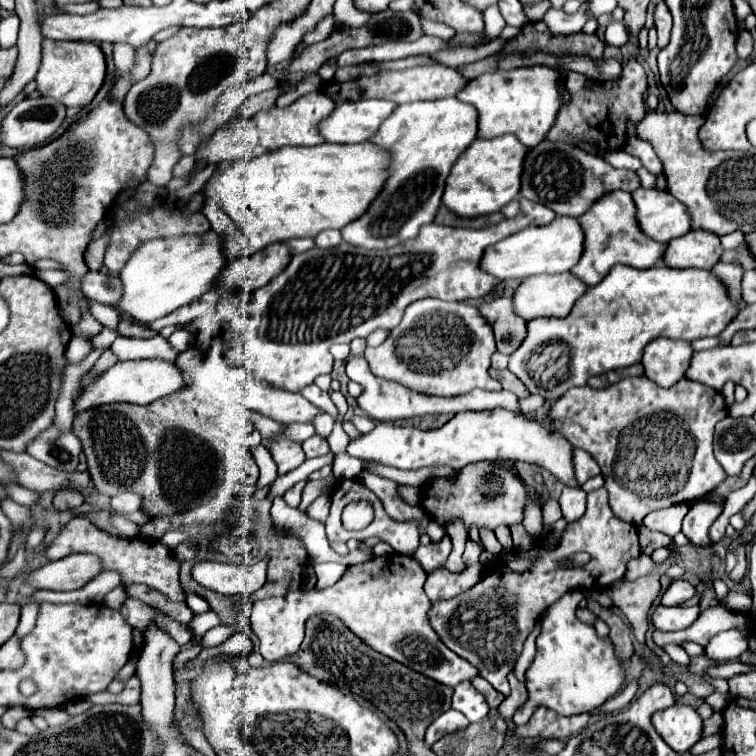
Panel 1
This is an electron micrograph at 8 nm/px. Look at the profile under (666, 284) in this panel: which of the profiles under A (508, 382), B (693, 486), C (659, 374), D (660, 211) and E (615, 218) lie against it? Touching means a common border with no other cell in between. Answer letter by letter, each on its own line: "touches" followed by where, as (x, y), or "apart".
A: touches (519, 379)
B: touches (571, 388)
C: touches (662, 336)
D: apart
E: touches (628, 266)

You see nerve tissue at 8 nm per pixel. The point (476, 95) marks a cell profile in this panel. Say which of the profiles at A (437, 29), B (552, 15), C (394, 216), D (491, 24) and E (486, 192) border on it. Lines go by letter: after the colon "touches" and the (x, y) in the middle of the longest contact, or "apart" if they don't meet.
A: apart
B: apart
C: touches (475, 111)
D: apart
E: touches (507, 134)

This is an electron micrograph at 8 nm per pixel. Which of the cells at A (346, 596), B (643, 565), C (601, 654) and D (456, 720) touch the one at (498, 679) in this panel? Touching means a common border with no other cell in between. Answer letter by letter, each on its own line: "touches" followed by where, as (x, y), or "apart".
A: touches (446, 645)
B: touches (629, 562)
C: touches (558, 599)
D: apart

